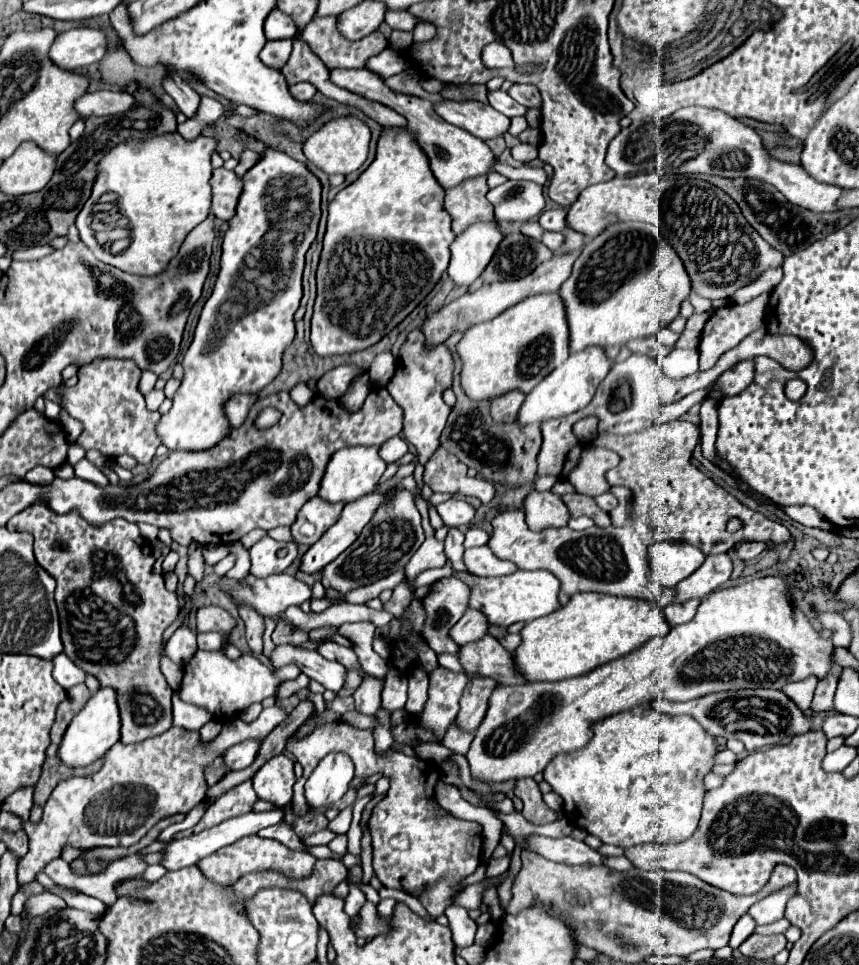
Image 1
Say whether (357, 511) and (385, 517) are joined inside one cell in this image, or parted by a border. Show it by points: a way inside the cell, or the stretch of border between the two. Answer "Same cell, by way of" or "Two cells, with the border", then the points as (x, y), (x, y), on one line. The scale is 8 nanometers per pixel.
Two cells, with the border (346, 549), (356, 541), (356, 538), (362, 533), (364, 526), (370, 523), (377, 509), (391, 500), (396, 490)

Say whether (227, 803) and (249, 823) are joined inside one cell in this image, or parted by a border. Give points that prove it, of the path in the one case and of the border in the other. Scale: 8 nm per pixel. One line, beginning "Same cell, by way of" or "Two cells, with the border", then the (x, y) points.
Two cells, with the border (174, 838), (180, 839), (199, 834), (208, 828), (221, 824), (224, 820), (253, 812)

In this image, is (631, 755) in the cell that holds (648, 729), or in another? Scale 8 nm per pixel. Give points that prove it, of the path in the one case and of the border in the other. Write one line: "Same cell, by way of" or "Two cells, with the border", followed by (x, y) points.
Same cell, by way of (636, 752)

